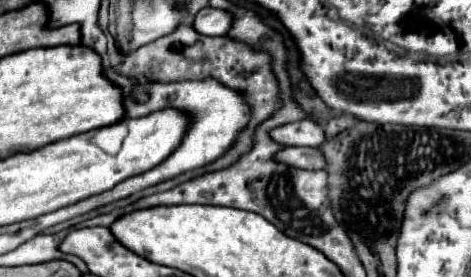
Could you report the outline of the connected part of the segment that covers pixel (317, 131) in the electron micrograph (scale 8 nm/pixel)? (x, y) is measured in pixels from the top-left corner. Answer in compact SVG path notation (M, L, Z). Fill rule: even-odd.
M300 120L272 130L272 138L284 146L312 146L320 148L326 140L324 128L314 120Z

